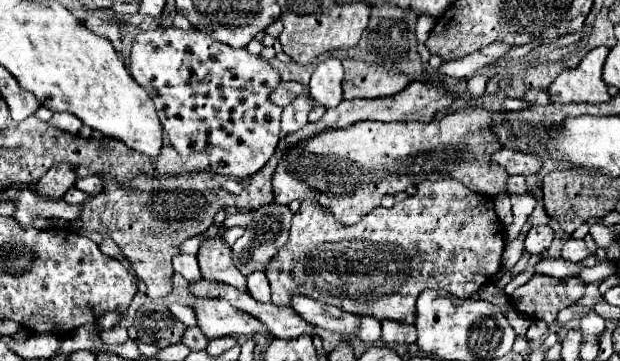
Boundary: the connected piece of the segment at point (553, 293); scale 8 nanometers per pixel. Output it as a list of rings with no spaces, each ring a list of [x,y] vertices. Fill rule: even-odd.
[[[532,275],[528,283],[510,295],[510,303],[518,313],[532,319],[544,319],[552,325],[562,309],[570,307],[584,295],[586,287],[588,283],[580,277],[556,279],[550,275]]]

